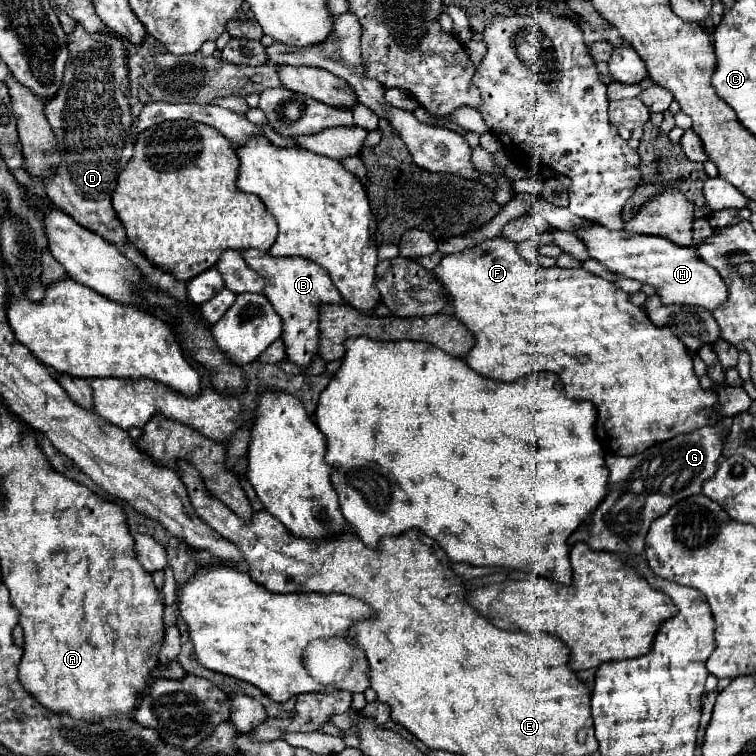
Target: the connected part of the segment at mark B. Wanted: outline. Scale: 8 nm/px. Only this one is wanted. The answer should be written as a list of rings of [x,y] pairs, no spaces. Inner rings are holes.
[[[248,248],[242,252],[246,264],[252,270],[258,270],[258,274],[266,280],[264,294],[272,302],[274,310],[282,318],[282,340],[286,344],[286,356],[290,362],[308,366],[312,356],[318,352],[318,308],[320,304],[338,304],[342,302],[342,296],[338,288],[334,288],[334,282],[330,280],[330,274],[312,260],[304,260],[302,256],[270,256],[268,252]]]

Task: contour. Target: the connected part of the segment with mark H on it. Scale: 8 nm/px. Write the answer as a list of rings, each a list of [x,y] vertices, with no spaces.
[[[600,224],[592,226],[590,230],[582,230],[578,236],[588,246],[590,256],[598,262],[604,262],[608,270],[654,286],[662,304],[698,306],[708,312],[714,312],[714,308],[722,308],[722,304],[726,304],[728,292],[722,276],[686,246],[678,246],[662,236],[632,234],[624,230],[614,232]]]

